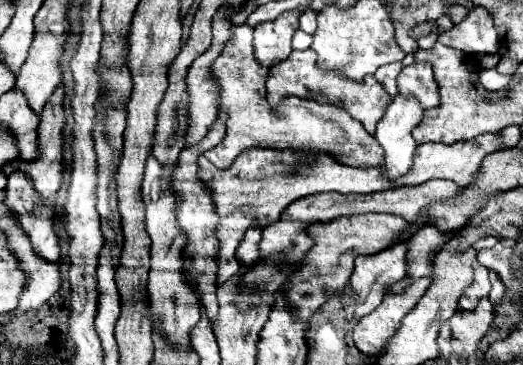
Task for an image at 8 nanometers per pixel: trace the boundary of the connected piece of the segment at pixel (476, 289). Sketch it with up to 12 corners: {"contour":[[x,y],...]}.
{"contour":[[473,261],[473,283],[459,297],[463,309],[473,309],[489,295],[487,267]]}

